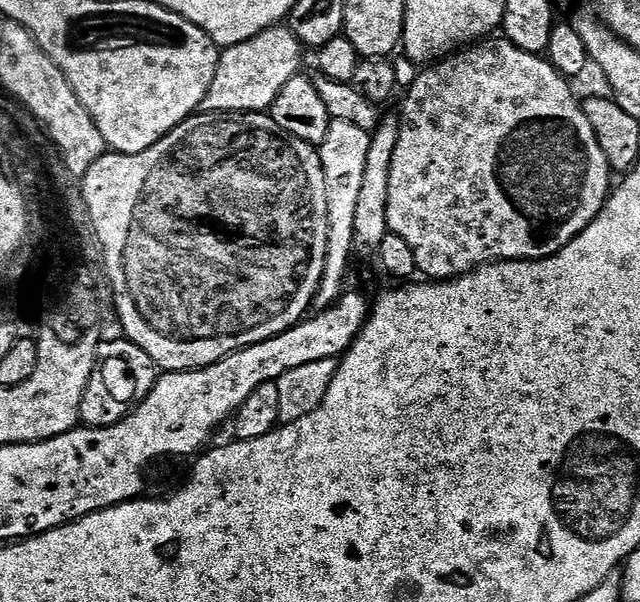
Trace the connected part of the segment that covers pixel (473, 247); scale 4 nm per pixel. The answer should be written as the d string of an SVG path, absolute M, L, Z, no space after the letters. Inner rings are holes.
M494 40L479 41L427 65L404 94L406 99L402 102L396 152L392 152L392 172L388 172L386 229L403 238L412 248L418 274L430 280L458 278L488 262L507 262L516 258L551 258L556 252L563 250L577 234L584 232L588 224L592 224L612 193L610 161L600 148L600 140L596 140L596 132L582 110L582 102L574 99L574 94L570 91L571 83L558 74L545 57L524 52L505 40L490 41Z

